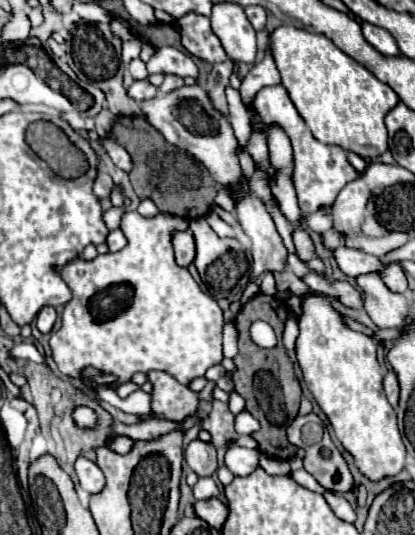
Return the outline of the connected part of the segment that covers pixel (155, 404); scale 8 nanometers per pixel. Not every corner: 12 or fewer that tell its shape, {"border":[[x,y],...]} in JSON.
{"border":[[148,372],[152,416],[184,420],[198,410],[198,392]]}

